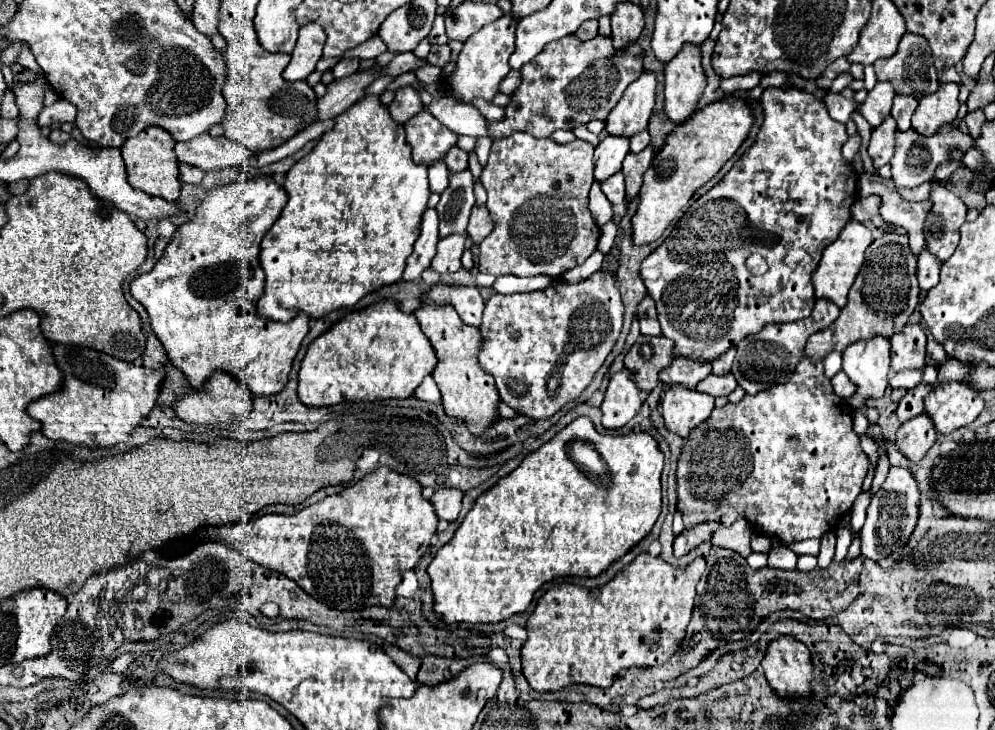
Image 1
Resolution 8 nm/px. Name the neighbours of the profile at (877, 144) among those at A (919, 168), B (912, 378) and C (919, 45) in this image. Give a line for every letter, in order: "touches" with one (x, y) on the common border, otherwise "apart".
A: touches (894, 146)
B: apart
C: apart

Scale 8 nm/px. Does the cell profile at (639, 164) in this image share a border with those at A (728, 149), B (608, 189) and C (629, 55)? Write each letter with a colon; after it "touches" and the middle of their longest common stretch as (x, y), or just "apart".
A: touches (644, 174)
B: touches (624, 179)
C: apart

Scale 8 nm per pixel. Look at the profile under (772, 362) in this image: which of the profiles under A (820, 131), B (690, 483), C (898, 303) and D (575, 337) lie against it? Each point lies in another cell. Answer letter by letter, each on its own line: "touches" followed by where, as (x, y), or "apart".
A: touches (778, 323)
B: touches (769, 387)
C: touches (819, 331)
D: apart

